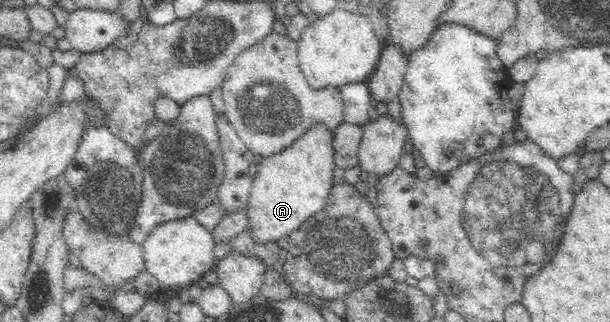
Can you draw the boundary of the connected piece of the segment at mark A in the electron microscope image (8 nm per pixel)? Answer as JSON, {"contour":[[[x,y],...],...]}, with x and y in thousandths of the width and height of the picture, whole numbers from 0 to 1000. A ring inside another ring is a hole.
{"contour":[[[531,379],[511,385],[482,444],[449,481],[430,491],[407,612],[407,714],[423,755],[454,748],[489,711],[497,686],[520,665],[538,624],[546,581],[548,410]]]}

